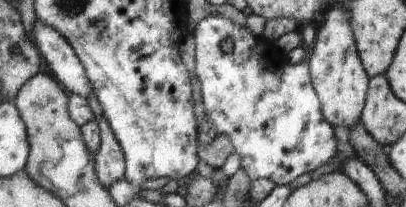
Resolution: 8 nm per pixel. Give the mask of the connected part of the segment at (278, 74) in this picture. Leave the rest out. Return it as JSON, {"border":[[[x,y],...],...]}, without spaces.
{"border":[[[204,17],[204,19],[201,19],[196,24],[192,34],[195,43],[195,73],[200,81],[205,115],[212,122],[212,125],[214,125],[218,134],[224,134],[230,138],[235,151],[240,155],[241,166],[248,174],[249,182],[266,178],[272,180],[276,186],[289,184],[290,181],[294,181],[294,179],[300,177],[303,173],[313,172],[315,169],[318,169],[320,165],[326,165],[328,161],[331,161],[332,163],[332,157],[336,155],[336,139],[334,139],[332,127],[330,127],[330,124],[326,121],[323,111],[320,111],[321,101],[318,101],[319,97],[316,89],[312,89],[310,71],[308,71],[308,62],[292,65],[288,59],[286,59],[286,52],[276,47],[276,45],[274,46],[274,51],[270,51],[272,45],[270,41],[266,41],[264,37],[256,37],[253,33],[250,33],[248,28],[240,27],[234,22],[227,20],[225,17]]]}

